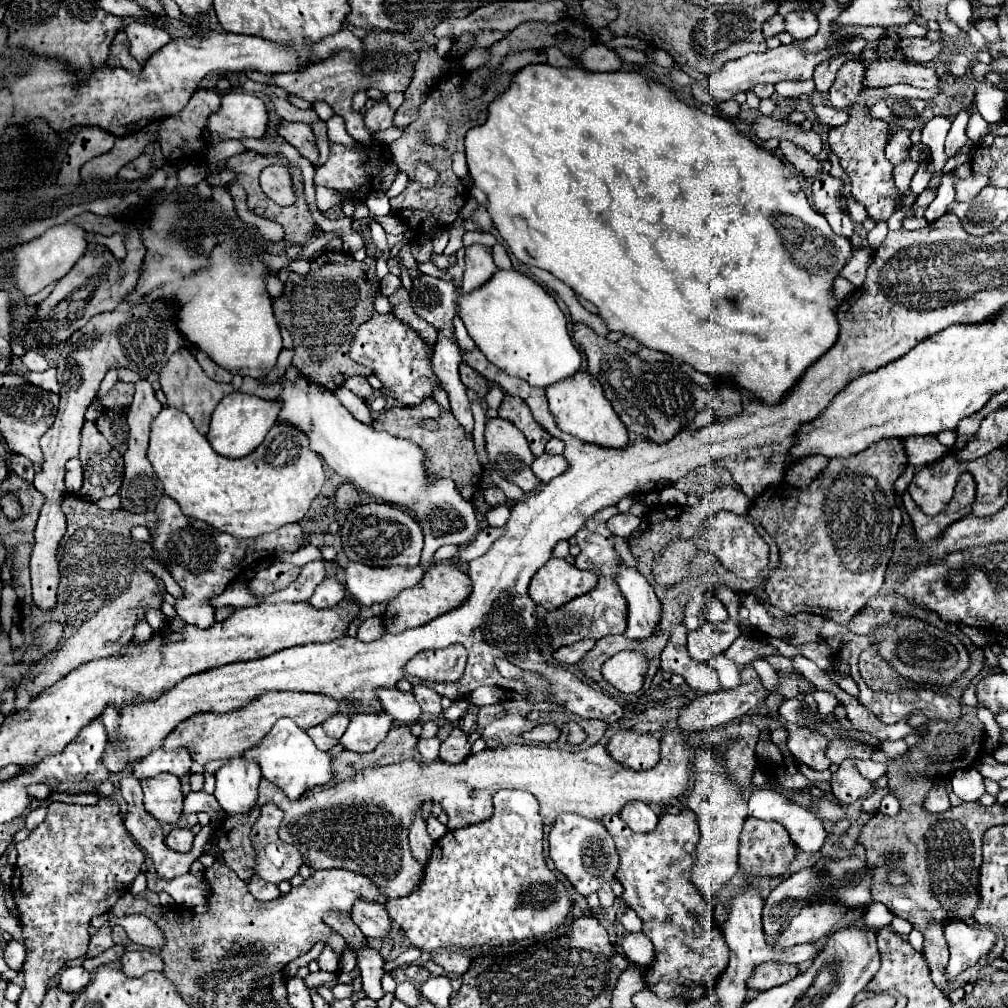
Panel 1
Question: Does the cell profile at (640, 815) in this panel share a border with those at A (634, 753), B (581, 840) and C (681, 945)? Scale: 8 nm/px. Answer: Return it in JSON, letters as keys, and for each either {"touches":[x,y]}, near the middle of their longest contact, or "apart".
{"A":"apart","B":"apart","C":{"touches":[634,830]}}

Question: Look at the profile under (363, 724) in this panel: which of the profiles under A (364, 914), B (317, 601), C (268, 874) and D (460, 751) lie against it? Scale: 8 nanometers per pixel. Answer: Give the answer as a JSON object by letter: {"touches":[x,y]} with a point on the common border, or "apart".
{"A":"apart","B":"apart","C":"apart","D":"apart"}

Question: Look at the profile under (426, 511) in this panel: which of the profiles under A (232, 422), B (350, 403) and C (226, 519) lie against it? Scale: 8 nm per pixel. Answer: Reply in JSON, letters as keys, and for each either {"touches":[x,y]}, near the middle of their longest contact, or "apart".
{"A":{"touches":[281,408]},"B":{"touches":[348,410]},"C":{"touches":[306,435]}}

